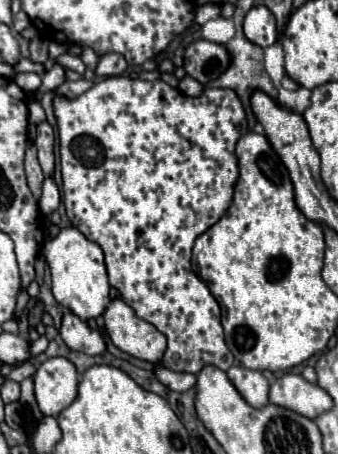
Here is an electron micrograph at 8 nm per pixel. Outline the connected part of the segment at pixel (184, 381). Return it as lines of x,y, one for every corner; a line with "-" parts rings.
162,365
154,367
154,375
162,385
166,385
172,391
188,391
188,389
192,389
196,385
196,375
176,373
176,371
170,371
170,369
162,367

